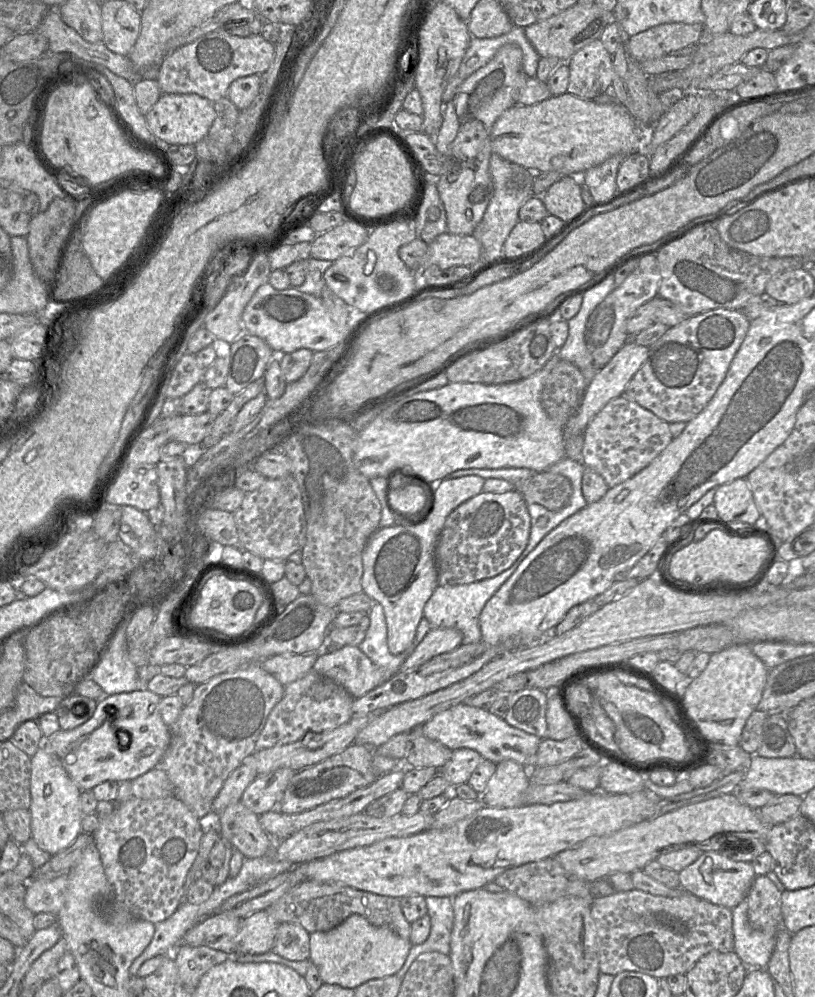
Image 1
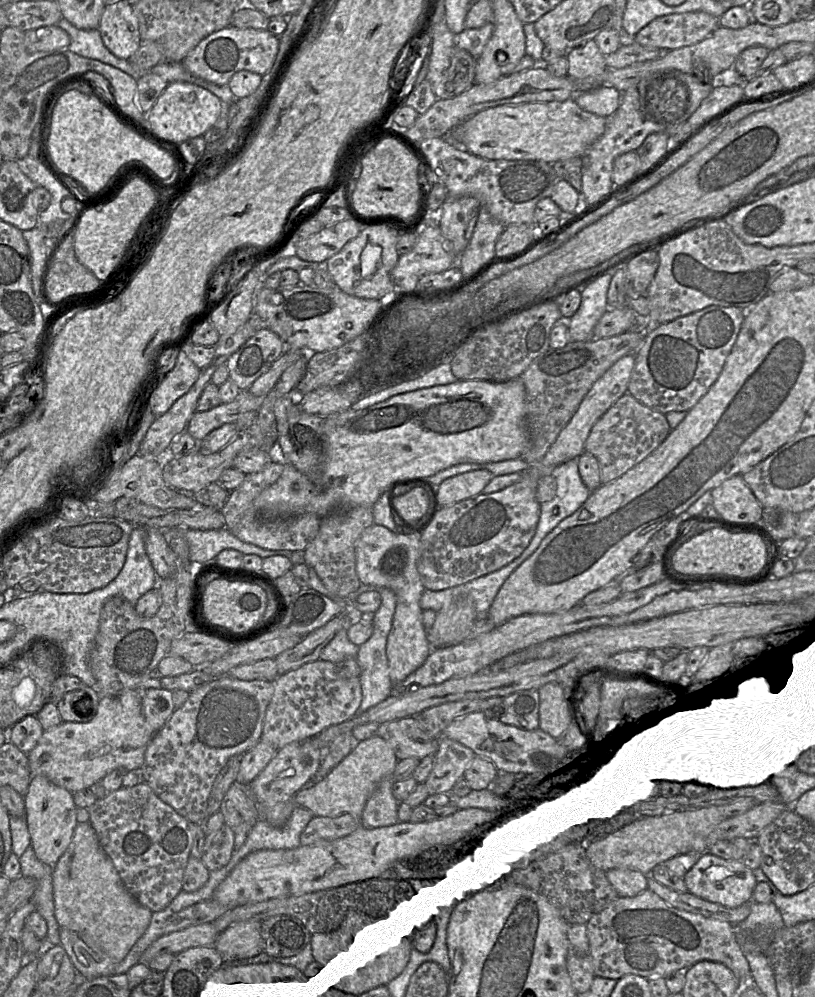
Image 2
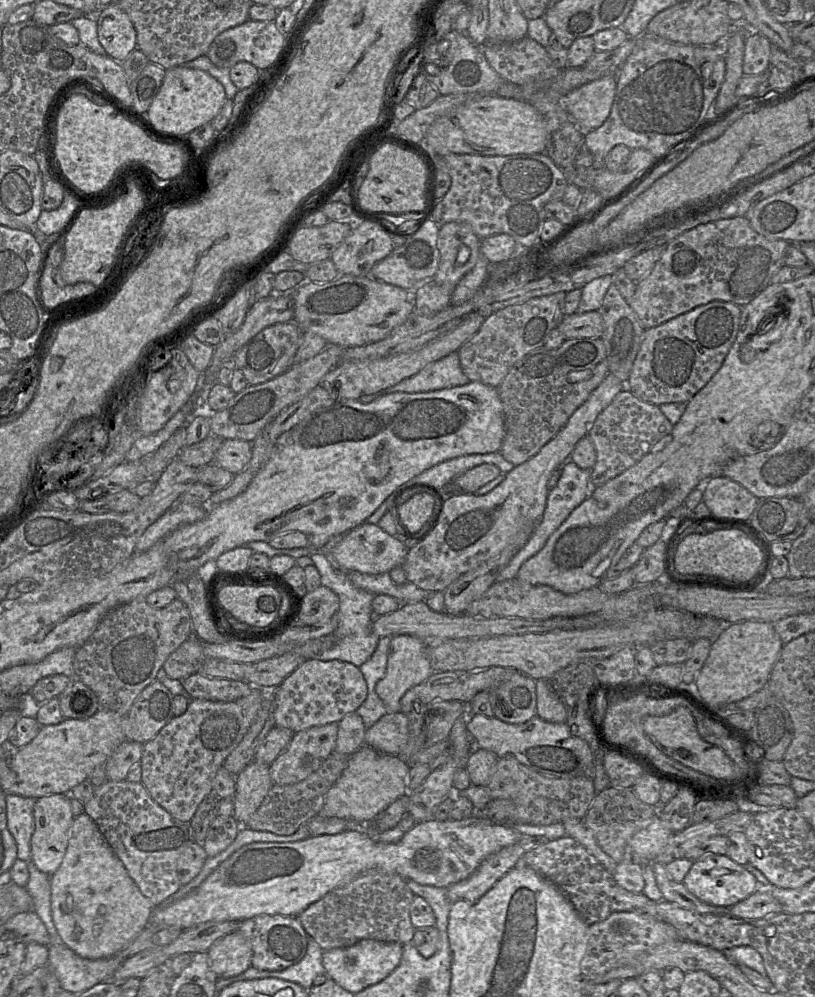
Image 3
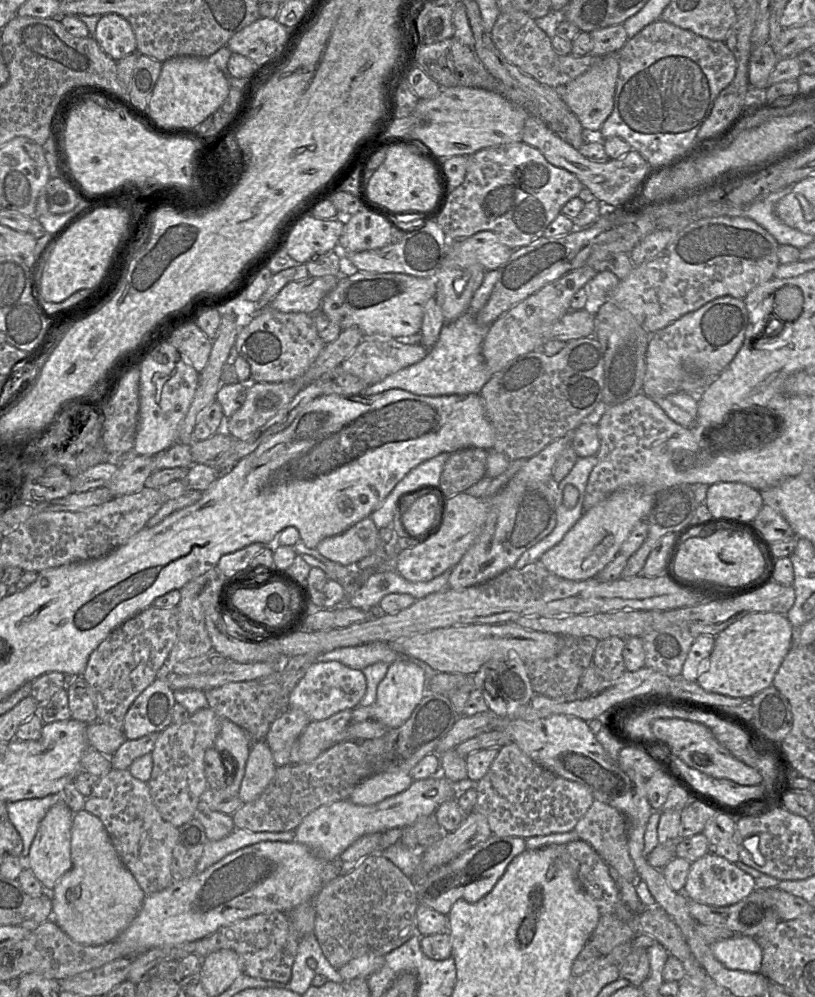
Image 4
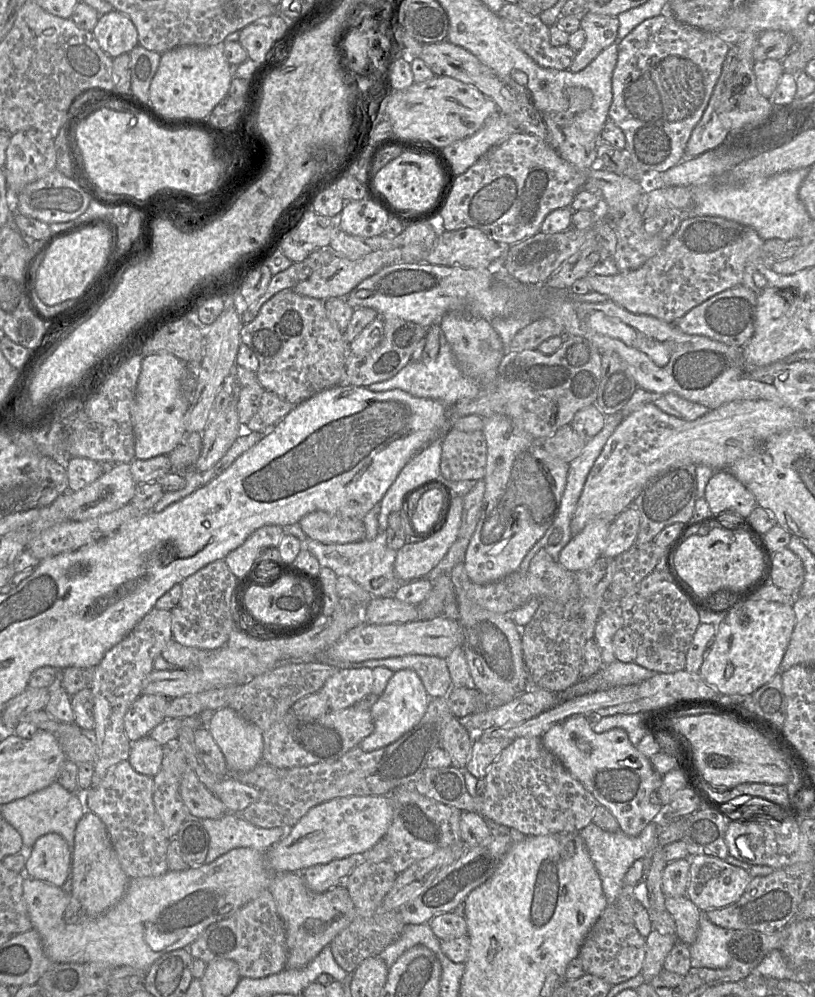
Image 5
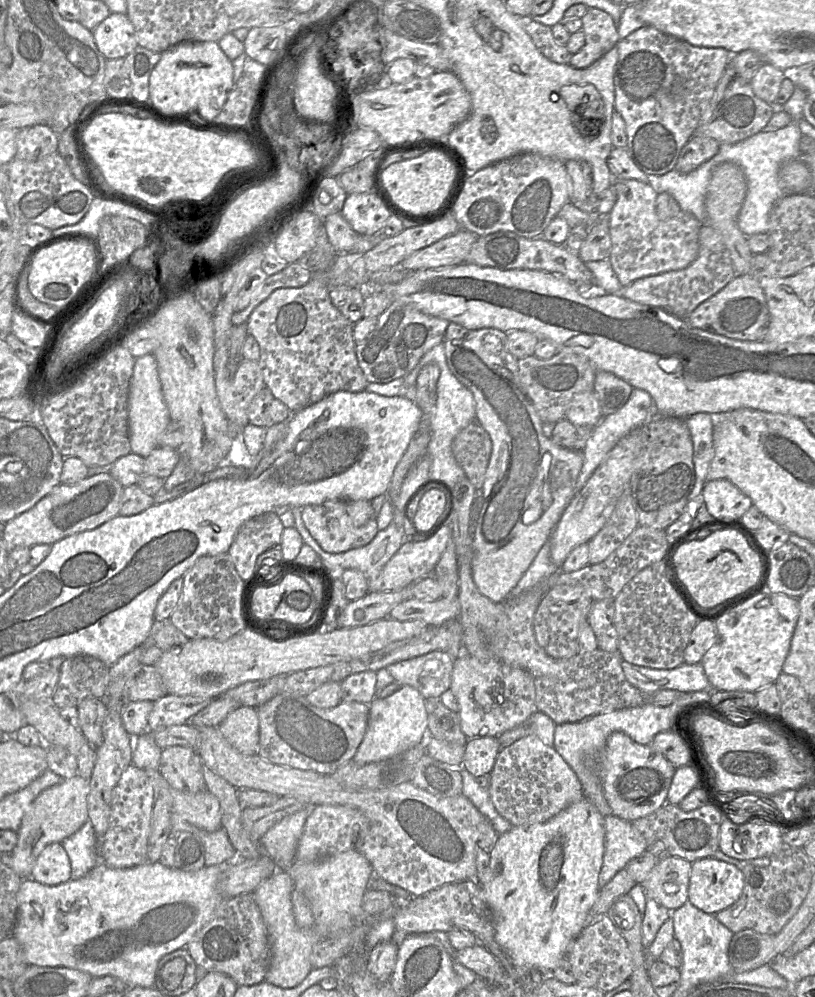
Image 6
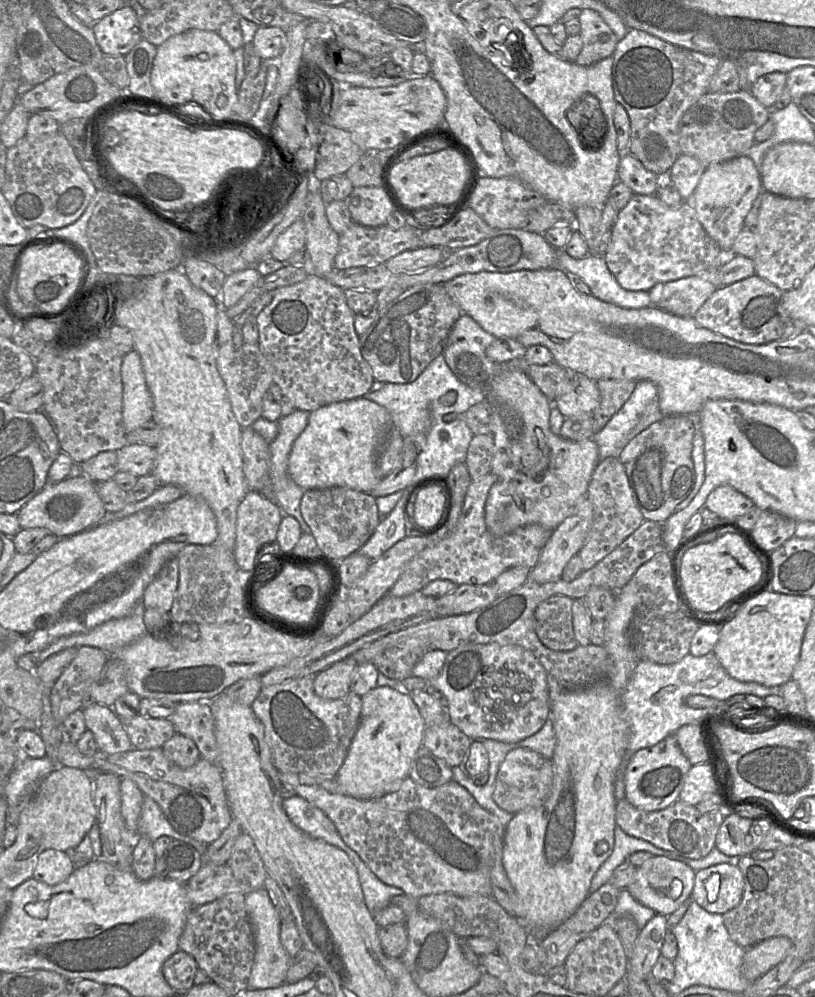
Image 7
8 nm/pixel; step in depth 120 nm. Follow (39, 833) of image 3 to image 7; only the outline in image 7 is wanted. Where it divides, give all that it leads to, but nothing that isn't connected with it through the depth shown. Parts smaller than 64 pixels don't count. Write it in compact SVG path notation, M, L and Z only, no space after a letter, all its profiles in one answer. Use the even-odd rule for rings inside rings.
M47 849L38 856L32 877L48 885L56 885L66 880L74 868L70 853Z

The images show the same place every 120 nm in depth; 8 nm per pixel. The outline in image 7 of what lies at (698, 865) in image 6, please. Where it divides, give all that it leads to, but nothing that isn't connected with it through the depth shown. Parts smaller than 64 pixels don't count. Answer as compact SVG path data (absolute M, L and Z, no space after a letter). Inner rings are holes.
M722 863L696 872L691 899L706 911L723 915L739 905L743 893L740 869Z

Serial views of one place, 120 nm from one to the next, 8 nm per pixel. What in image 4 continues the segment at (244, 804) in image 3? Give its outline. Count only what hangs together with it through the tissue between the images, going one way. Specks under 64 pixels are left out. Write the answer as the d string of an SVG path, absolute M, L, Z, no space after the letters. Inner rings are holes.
M264 740L254 741L238 793L246 804L255 801L267 788L277 770L272 750Z

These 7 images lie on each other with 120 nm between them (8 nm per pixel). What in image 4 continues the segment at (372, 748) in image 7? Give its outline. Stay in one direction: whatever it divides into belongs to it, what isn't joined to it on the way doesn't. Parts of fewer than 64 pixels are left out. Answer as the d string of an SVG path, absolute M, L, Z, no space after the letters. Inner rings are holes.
M400 658L389 664L385 677L377 687L377 699L375 703L368 706L370 718L376 718L389 729L400 727L412 714L415 707L427 693L427 675L422 667L406 658Z

